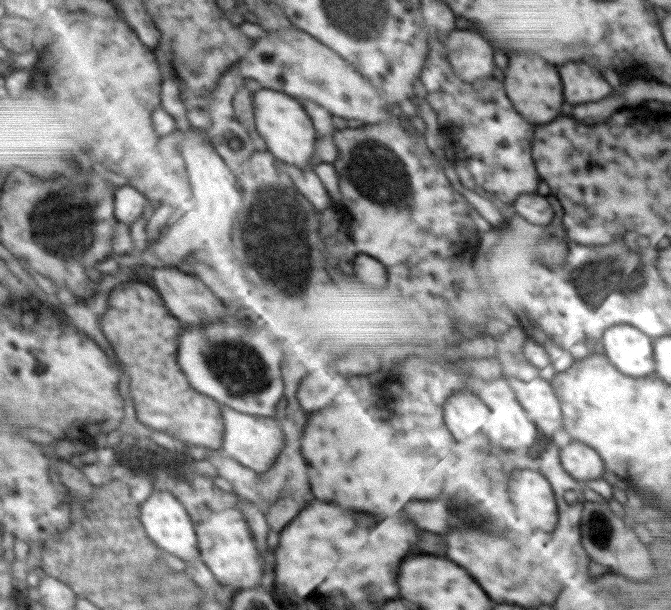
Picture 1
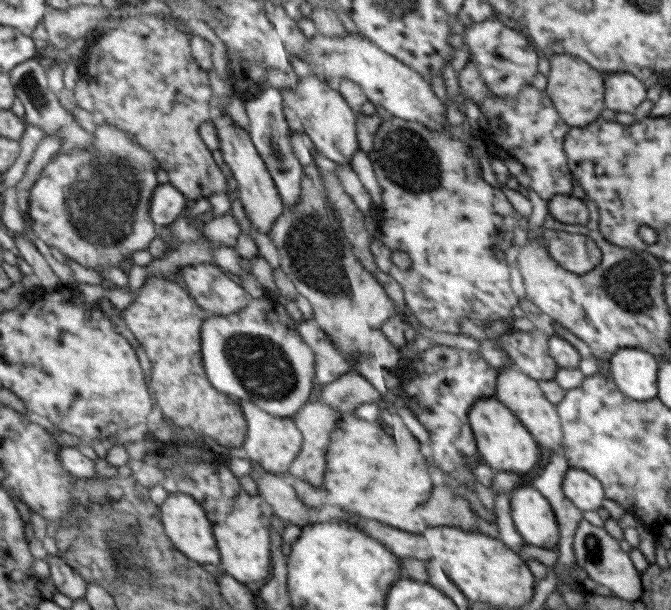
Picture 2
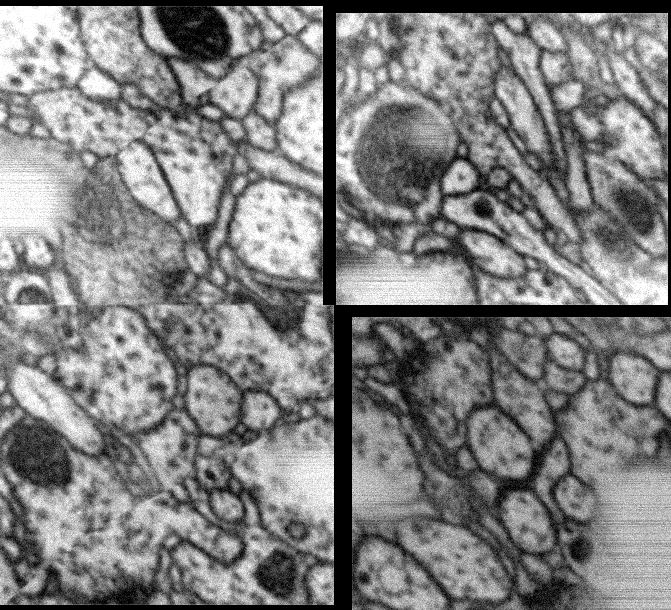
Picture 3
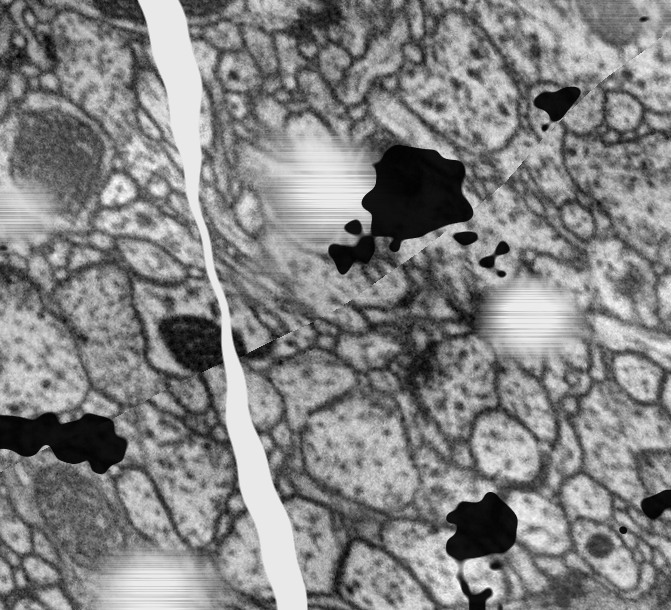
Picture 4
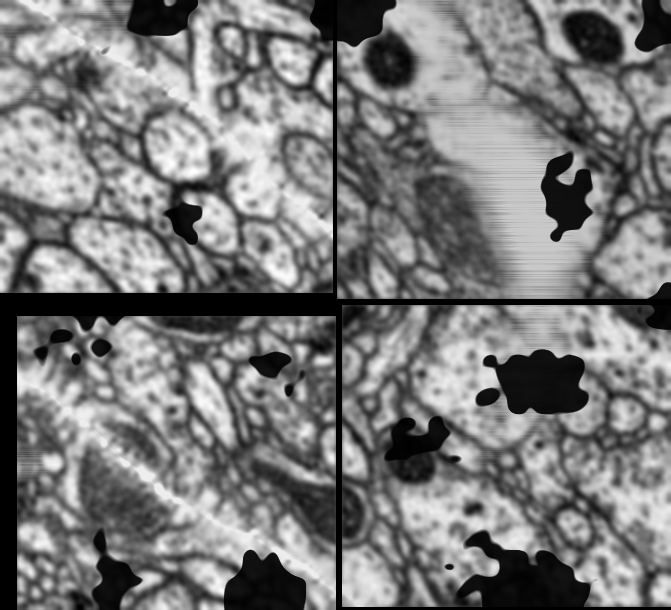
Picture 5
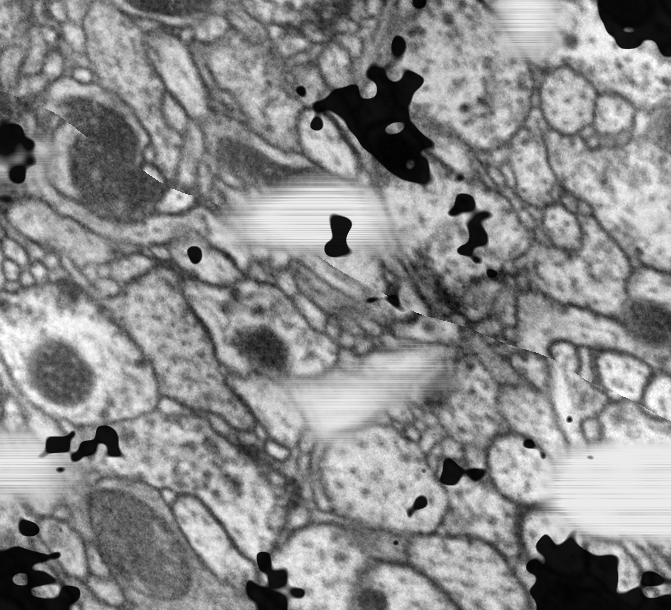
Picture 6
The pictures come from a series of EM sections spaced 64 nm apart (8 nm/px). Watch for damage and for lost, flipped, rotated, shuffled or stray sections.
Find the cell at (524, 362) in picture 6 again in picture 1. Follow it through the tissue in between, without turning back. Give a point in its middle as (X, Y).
(510, 353)

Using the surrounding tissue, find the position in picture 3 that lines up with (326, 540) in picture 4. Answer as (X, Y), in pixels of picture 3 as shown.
(299, 223)

